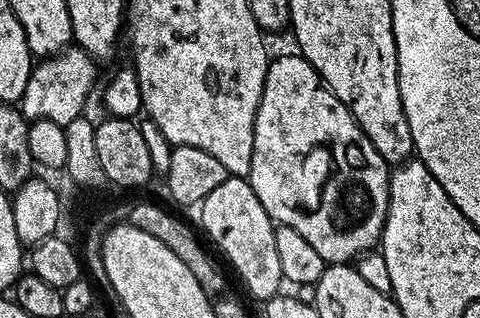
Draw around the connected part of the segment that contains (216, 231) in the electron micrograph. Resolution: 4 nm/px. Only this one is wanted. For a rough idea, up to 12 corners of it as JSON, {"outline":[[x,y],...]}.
{"outline":[[242,176],[198,206],[257,302],[285,283],[276,224]]}

